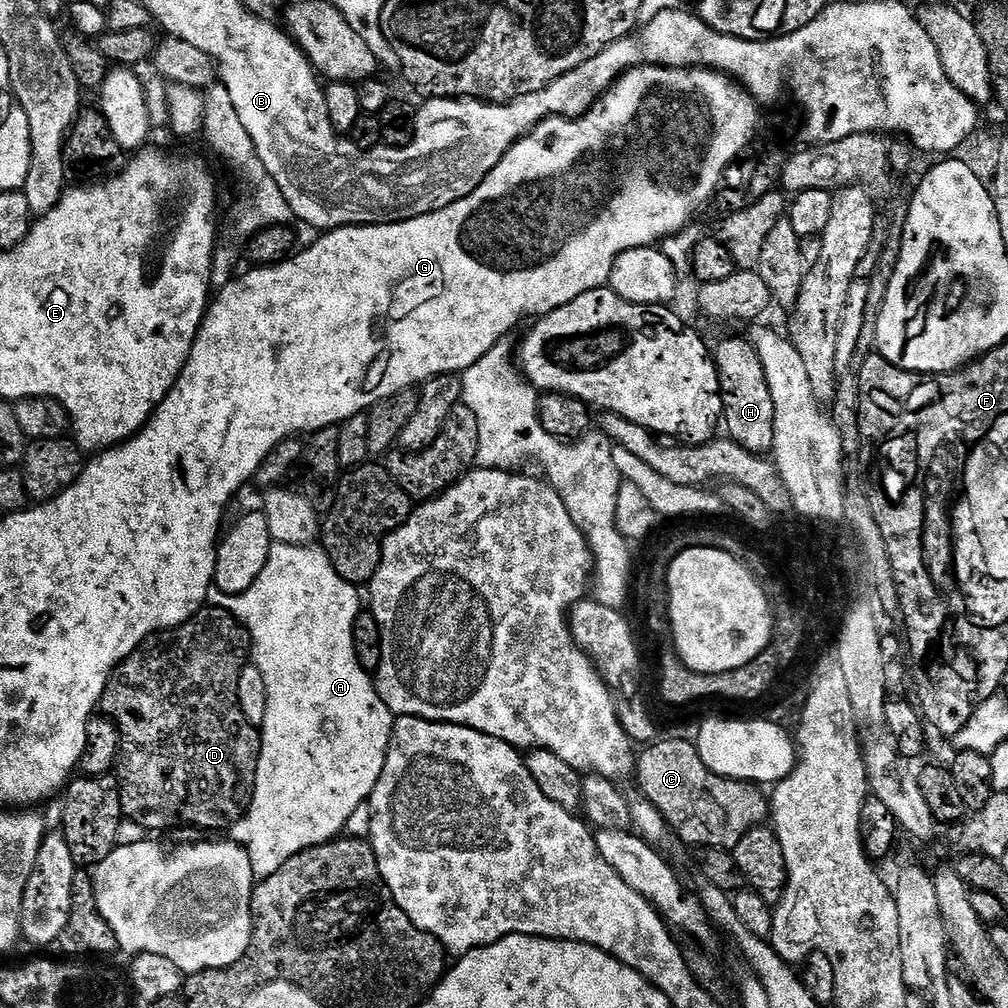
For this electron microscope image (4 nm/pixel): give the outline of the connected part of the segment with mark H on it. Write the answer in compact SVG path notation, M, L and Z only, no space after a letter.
M728 336L720 340L711 349L712 360L716 363L716 373L720 383L720 397L724 407L723 427L728 427L727 435L740 448L750 450L759 456L772 452L774 446L774 398L770 398L770 382L766 382L766 370L762 366L762 358L758 358L758 350L754 350L751 339L740 336Z

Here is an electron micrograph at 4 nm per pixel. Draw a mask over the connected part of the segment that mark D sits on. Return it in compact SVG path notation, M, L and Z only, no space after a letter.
M205 606L192 619L177 628L156 632L139 644L108 678L108 685L102 694L99 707L109 721L120 731L120 759L118 779L124 819L133 820L149 833L164 832L167 828L224 828L231 829L248 812L252 804L252 791L256 785L256 771L260 757L261 729L246 720L238 698L239 675L250 660L251 640L240 619L222 606Z

